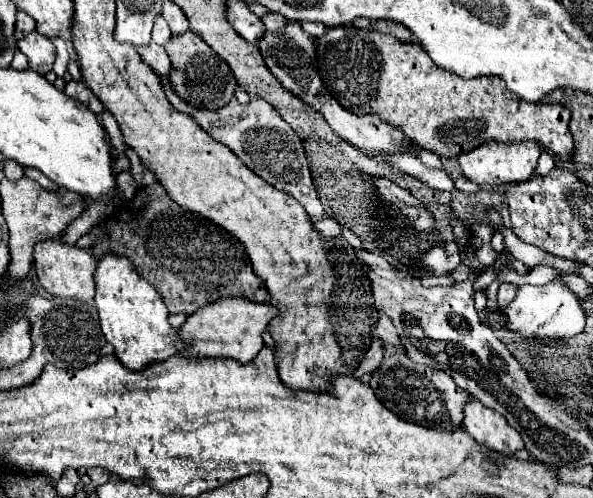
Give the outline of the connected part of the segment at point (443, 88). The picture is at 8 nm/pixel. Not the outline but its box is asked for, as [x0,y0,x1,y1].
[316,26,574,160]

